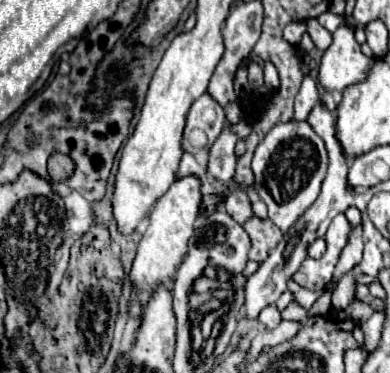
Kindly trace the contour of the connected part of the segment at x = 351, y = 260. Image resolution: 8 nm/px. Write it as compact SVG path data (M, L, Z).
M359 224L357 227L352 228L348 244L340 254L340 260L338 260L336 270L334 270L334 282L338 282L342 274L350 272L362 260L363 247L362 225Z

